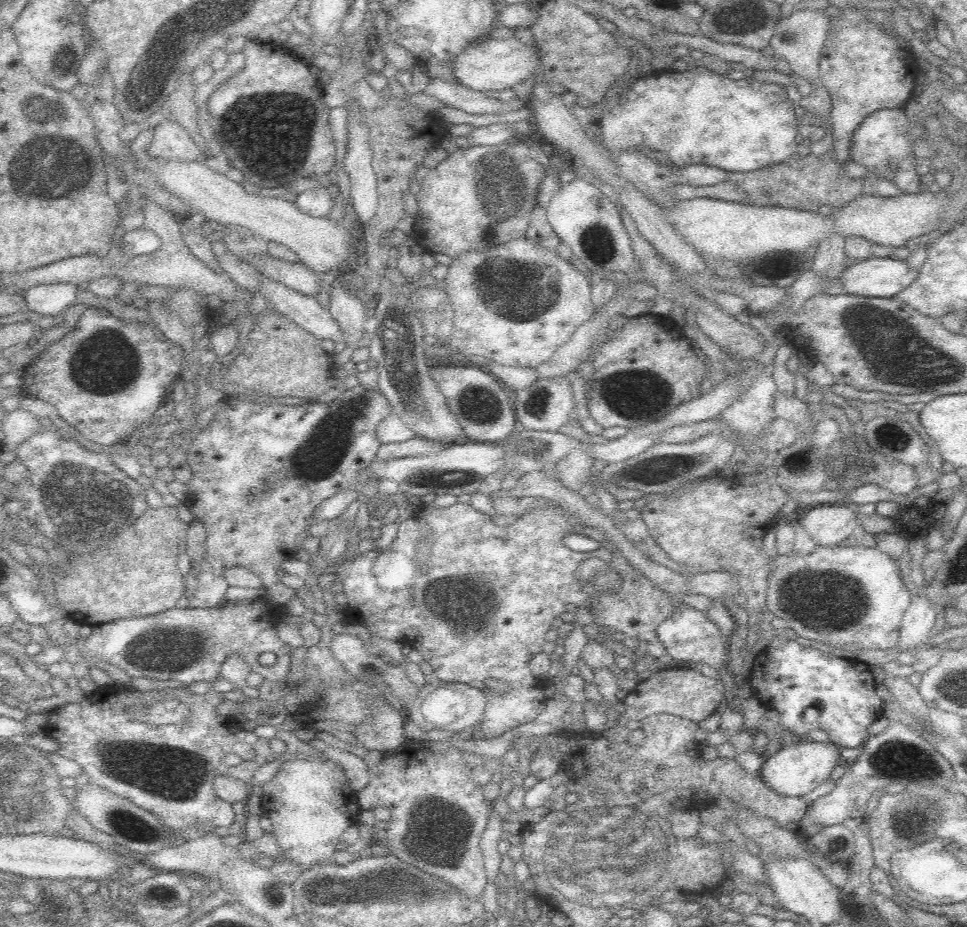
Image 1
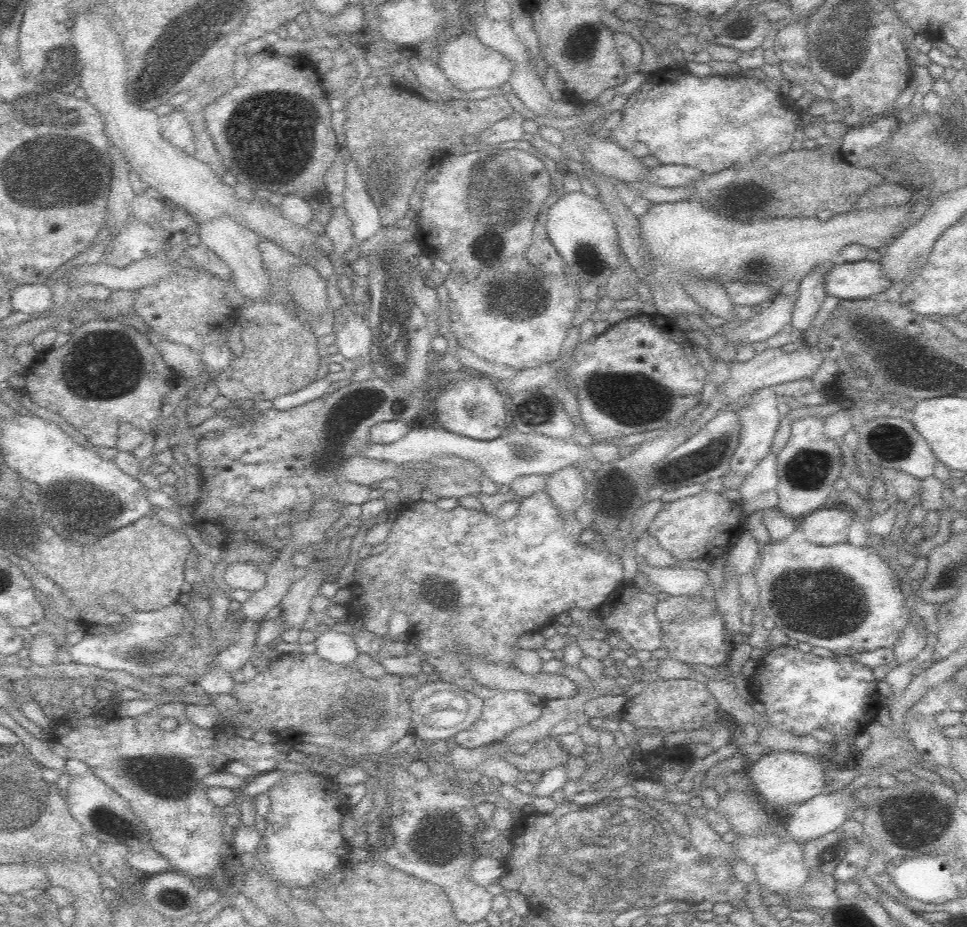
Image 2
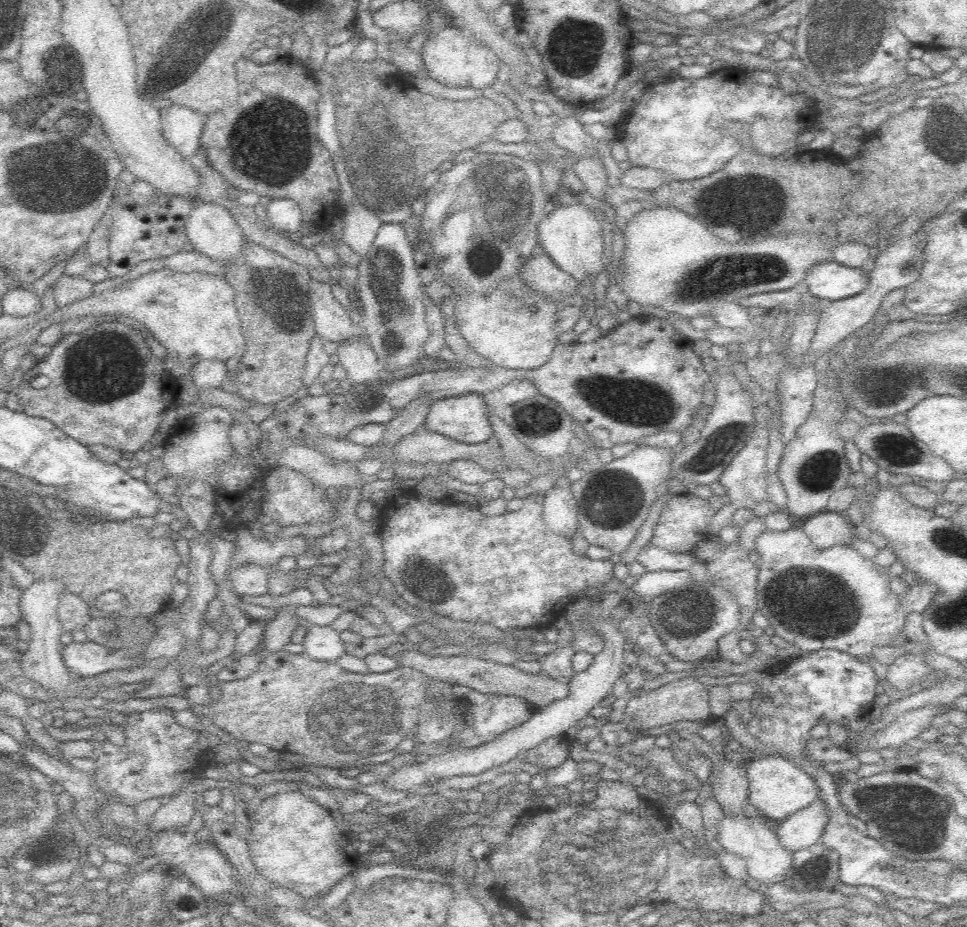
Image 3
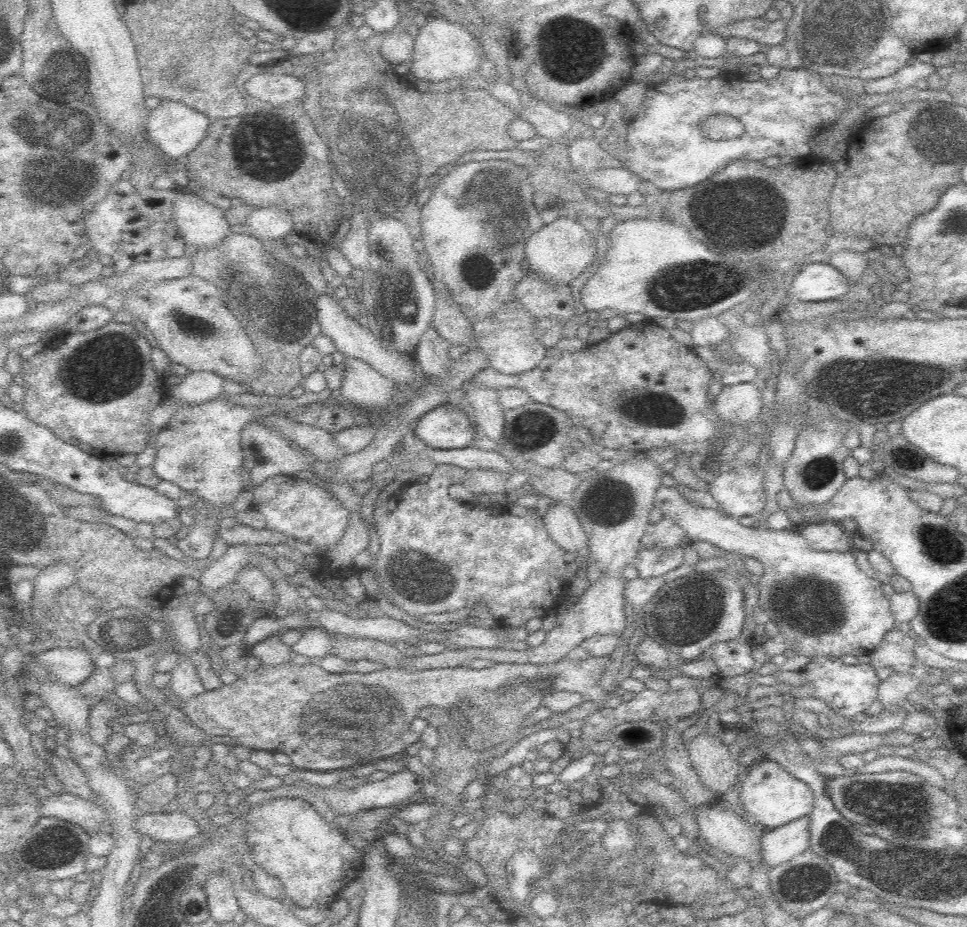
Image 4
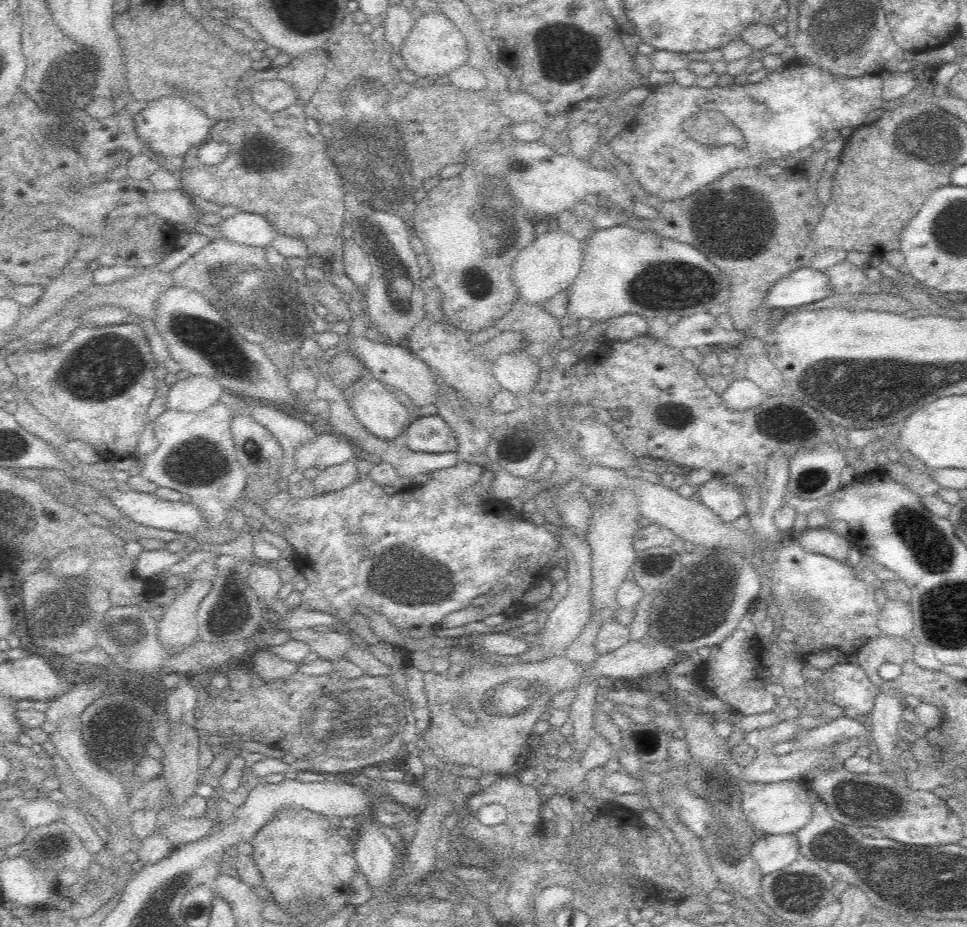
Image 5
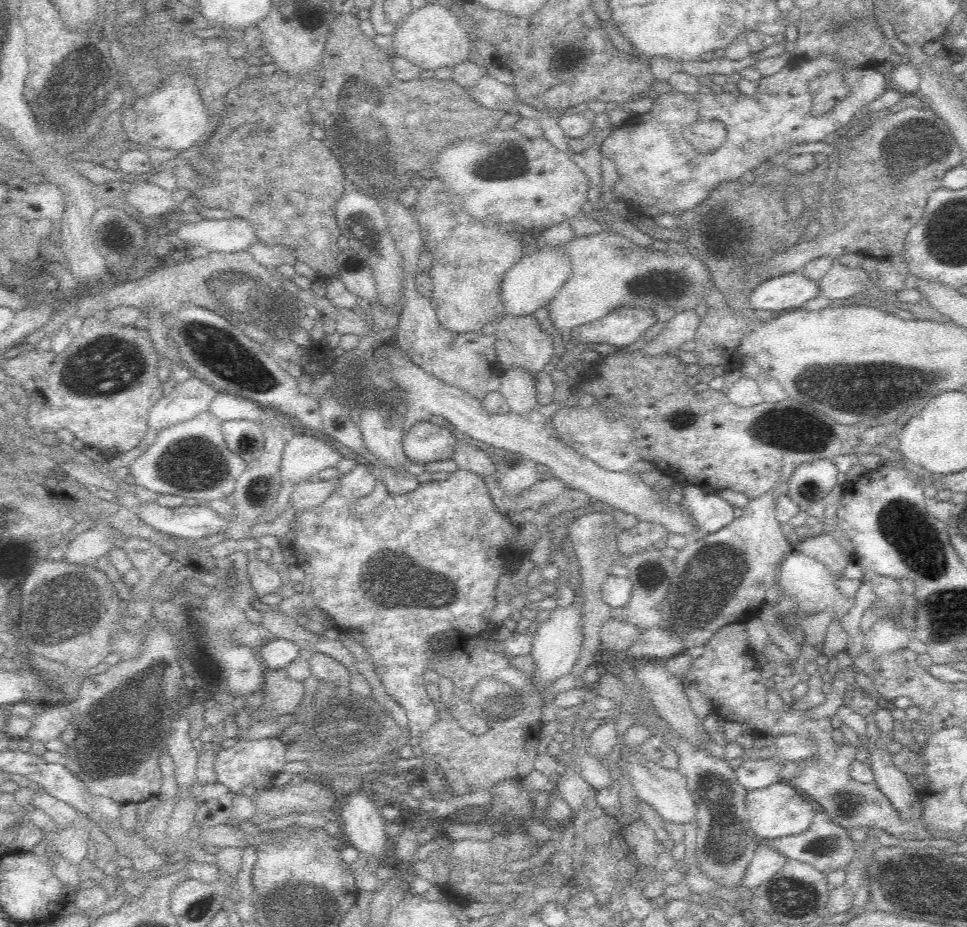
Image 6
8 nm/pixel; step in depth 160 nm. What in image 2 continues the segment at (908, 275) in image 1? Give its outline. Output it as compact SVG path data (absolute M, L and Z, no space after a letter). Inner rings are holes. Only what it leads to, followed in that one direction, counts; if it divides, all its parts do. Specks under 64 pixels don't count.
M859 260L858 262L843 262L835 264L826 274L826 294L838 297L840 300L858 301L868 297L882 297L884 291L890 288L895 282L886 277L882 271L880 260L872 262L870 260Z

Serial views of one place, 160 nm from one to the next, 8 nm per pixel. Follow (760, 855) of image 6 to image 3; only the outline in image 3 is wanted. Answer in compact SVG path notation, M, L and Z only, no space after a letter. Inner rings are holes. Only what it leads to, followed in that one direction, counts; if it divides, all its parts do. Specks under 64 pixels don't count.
M817 799L807 808L779 822L775 832L785 849L794 852L819 843L828 822L828 808Z

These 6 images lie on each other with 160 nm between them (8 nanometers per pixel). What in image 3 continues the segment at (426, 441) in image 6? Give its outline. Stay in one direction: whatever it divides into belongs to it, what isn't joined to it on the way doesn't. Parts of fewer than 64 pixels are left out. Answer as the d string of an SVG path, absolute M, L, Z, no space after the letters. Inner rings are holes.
M464 394L464 396L436 399L429 408L424 422L425 429L466 444L484 443L493 436L493 430L490 427L490 413L488 413L489 406L492 406L489 397L480 394Z

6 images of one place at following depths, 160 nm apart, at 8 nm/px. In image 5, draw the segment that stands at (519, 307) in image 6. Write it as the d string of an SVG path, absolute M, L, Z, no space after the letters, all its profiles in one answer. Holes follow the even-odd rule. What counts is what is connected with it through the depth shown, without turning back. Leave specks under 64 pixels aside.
M560 227L552 232L544 232L542 236L530 242L514 260L514 282L518 286L516 292L526 303L542 305L554 294L568 289L580 270L582 248L584 248L582 239L576 240L574 235L568 234Z

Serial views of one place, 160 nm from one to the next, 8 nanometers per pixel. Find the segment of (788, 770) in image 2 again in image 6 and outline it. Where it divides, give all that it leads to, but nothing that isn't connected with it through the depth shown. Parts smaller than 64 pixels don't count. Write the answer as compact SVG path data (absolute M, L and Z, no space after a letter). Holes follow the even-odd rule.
M780 780L766 788L747 792L745 804L746 813L750 818L750 829L754 832L754 835L757 838L764 842L767 842L770 839L800 835L802 832L808 831L812 825L814 816L820 810L820 807L812 799L803 796L788 780Z

